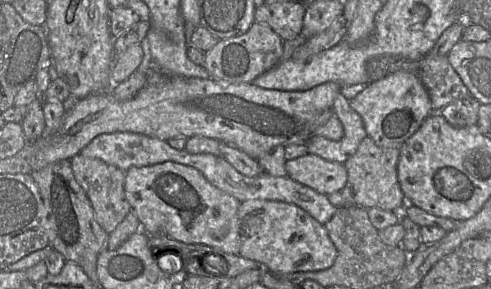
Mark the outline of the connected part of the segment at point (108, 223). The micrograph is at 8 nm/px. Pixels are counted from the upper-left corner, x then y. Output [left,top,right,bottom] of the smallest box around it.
[70,154,131,234]

